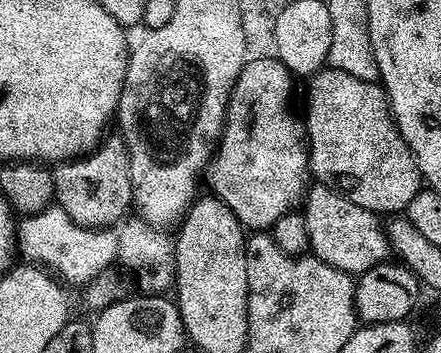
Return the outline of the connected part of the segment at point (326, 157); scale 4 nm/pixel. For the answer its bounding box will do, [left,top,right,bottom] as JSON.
[305,68,425,216]

